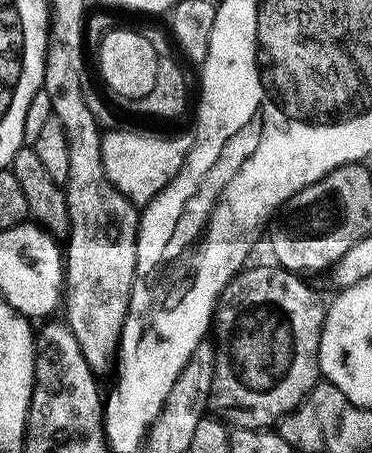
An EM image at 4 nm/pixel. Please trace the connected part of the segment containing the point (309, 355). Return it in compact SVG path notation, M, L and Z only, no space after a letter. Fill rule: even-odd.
M275 263L245 267L216 302L216 362L212 392L206 401L211 412L229 426L275 426L298 408L316 385L326 305L304 279Z

